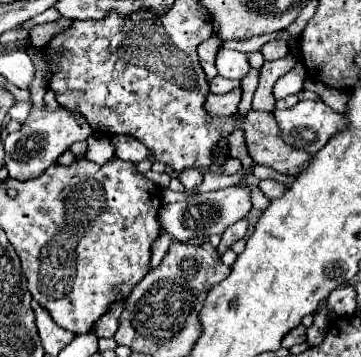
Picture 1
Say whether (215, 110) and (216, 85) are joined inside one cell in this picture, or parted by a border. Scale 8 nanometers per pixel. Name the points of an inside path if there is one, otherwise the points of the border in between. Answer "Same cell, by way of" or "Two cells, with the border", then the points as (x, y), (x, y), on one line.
Two cells, with the border (211, 93), (225, 94), (226, 92), (230, 92), (230, 90), (233, 90), (235, 87), (241, 87)

